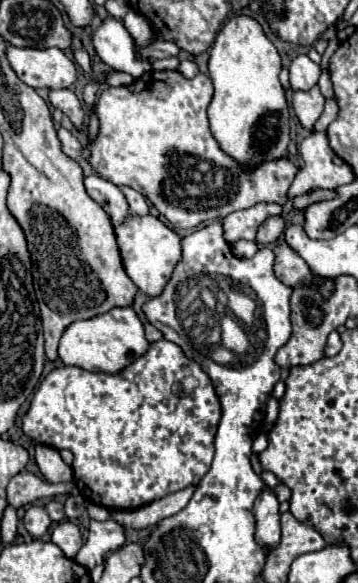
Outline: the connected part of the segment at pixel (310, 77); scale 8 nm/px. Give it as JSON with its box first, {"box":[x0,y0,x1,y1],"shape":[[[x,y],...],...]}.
{"box":[290,55,320,91],"shape":[[[298,55],[292,59],[290,65],[290,87],[308,91],[312,85],[318,83],[320,77],[320,65],[308,59],[308,55]]]}

